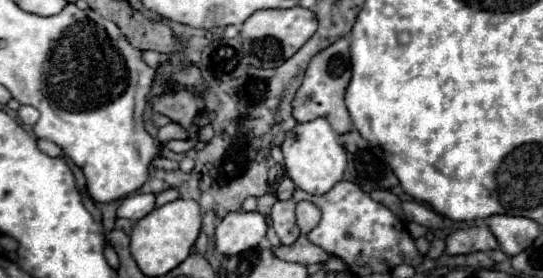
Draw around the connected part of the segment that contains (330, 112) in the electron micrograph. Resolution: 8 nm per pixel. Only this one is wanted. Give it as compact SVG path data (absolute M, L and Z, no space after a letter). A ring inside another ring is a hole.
M341 38L335 44L321 50L307 66L305 78L301 88L295 94L293 100L293 116L297 122L309 122L315 118L327 118L329 124L337 134L345 134L353 130L353 122L349 118L349 112L343 102L345 88L351 80L351 62L349 62L349 38Z

